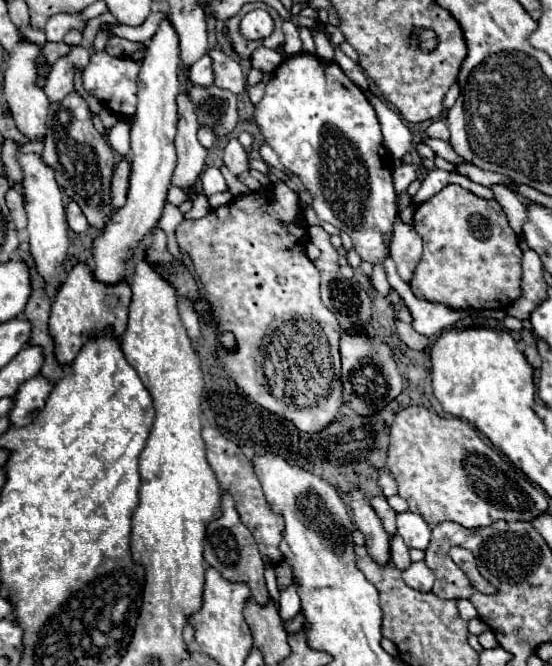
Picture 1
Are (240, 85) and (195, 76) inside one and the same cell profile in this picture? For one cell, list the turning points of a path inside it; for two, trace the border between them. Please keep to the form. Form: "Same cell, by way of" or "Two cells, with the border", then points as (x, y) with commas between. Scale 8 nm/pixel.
Two cells, with the border (207, 54), (212, 58), (213, 61), (214, 84)

